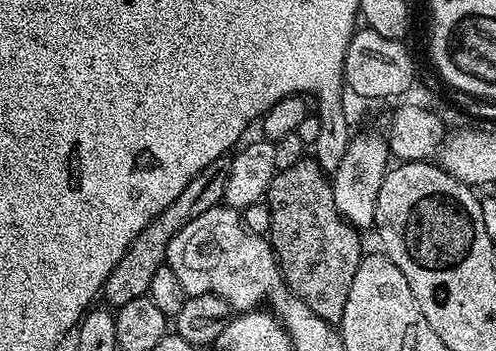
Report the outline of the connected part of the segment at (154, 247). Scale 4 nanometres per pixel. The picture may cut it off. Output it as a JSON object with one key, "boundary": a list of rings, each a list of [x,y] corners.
{"boundary":[[[225,157],[208,164],[208,168],[200,171],[188,184],[188,188],[184,188],[184,192],[180,192],[180,196],[176,196],[176,200],[172,200],[172,204],[168,204],[168,208],[164,208],[164,212],[160,212],[160,216],[156,216],[156,220],[152,220],[152,224],[148,224],[148,228],[144,228],[144,232],[136,236],[136,240],[132,240],[128,252],[124,252],[120,264],[112,268],[108,280],[102,286],[101,297],[106,298],[107,307],[117,308],[128,304],[128,300],[149,295],[152,276],[166,265],[166,253],[168,244],[172,244],[172,236],[176,236],[176,232],[180,232],[180,228],[184,228],[188,220],[196,220],[196,216],[208,212],[208,208],[222,202],[227,169],[228,162]]]}

